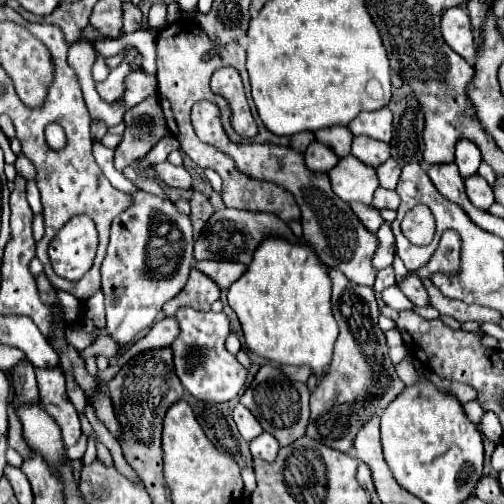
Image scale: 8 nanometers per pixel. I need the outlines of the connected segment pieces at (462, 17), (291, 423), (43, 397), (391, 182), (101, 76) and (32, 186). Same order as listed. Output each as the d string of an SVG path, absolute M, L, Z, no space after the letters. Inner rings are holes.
M452 7L442 15L440 21L442 37L460 57L464 57L470 65L474 63L476 49L474 49L474 37L472 37L472 23L468 17L468 11L464 7Z
M276 363L262 365L260 371L256 373L254 381L242 395L240 403L252 411L252 415L258 419L262 429L266 433L274 435L280 445L290 445L306 433L306 425L308 425L308 417L310 417L310 407L308 407L310 391L308 391L306 383L294 381L288 375L284 377L282 373L284 373L282 365L276 365Z
M36 369L40 403L58 421L66 447L72 447L80 437L80 419L66 395L64 375L60 369Z
M388 159L386 163L382 163L378 169L378 179L380 179L380 187L384 189L394 189L398 185L398 179L400 179L400 163L396 163L394 159Z
M98 57L96 63L94 63L94 67L92 67L92 77L94 77L94 81L104 81L104 79L108 77L108 73L110 73L110 69L106 67L104 59Z
M28 181L26 191L28 191L28 203L30 203L32 211L34 213L42 213L42 207L40 207L40 191L36 187L36 181Z

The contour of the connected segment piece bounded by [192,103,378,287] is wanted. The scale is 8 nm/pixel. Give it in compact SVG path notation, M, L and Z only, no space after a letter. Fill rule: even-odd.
M196 103L192 107L192 125L196 135L208 143L220 149L222 153L230 155L236 163L236 167L254 177L254 179L264 179L272 181L284 189L288 189L294 199L298 201L298 207L302 211L302 231L304 239L314 245L320 261L330 267L342 271L350 281L358 285L374 285L376 269L372 267L372 255L378 247L376 235L370 233L360 219L354 215L348 203L344 203L340 197L330 187L330 179L326 173L320 171L310 171L304 167L304 155L290 149L290 147L280 147L280 145L270 145L270 143L232 143L228 135L222 129L220 121L220 109L214 103Z

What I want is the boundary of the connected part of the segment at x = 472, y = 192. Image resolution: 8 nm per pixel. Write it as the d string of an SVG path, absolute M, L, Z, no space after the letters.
M472 175L468 179L464 179L466 185L466 193L470 197L470 201L478 207L478 209L488 209L494 203L494 195L492 195L492 187L486 183L486 179L482 179L480 175Z

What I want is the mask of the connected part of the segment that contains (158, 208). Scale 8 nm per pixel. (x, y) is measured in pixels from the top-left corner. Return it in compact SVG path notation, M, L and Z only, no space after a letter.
M134 191L132 207L126 207L110 229L108 253L102 263L102 291L106 295L106 329L122 347L150 327L162 305L182 291L194 265L192 223L170 199Z

